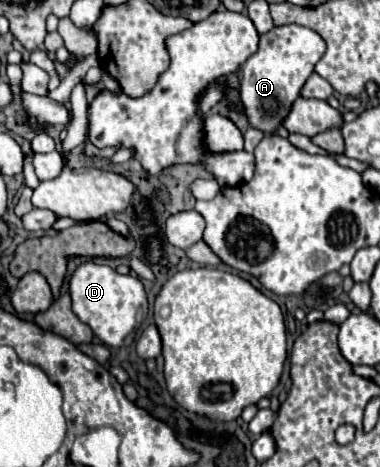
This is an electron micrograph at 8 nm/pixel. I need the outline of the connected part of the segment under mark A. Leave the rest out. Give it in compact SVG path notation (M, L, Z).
M298 24L274 26L270 32L260 36L258 52L250 56L240 68L240 102L250 126L262 130L264 134L270 134L280 126L292 102L298 98L300 88L314 72L314 66L322 58L324 50L326 44L314 30Z

